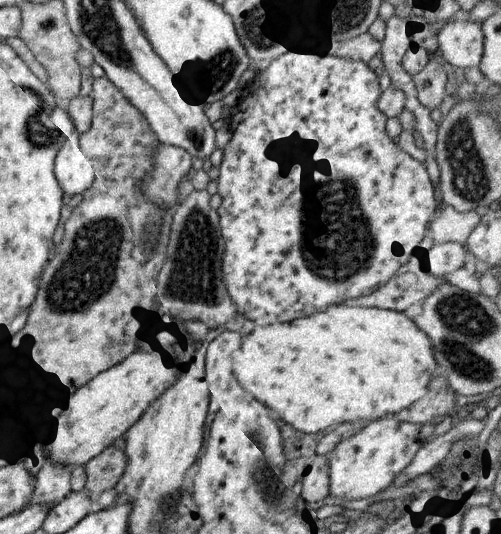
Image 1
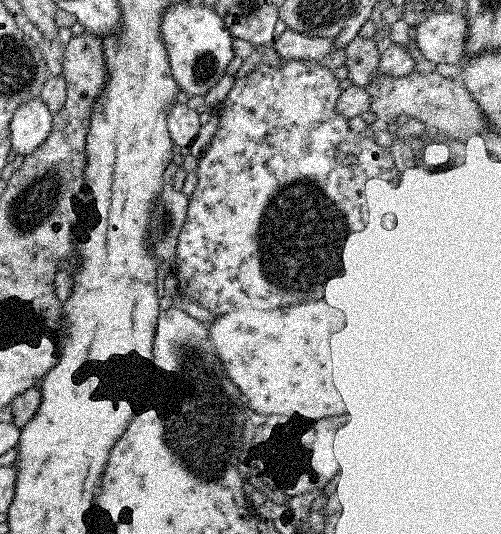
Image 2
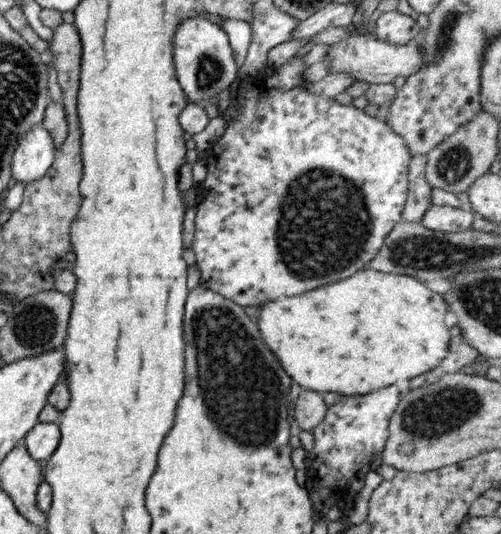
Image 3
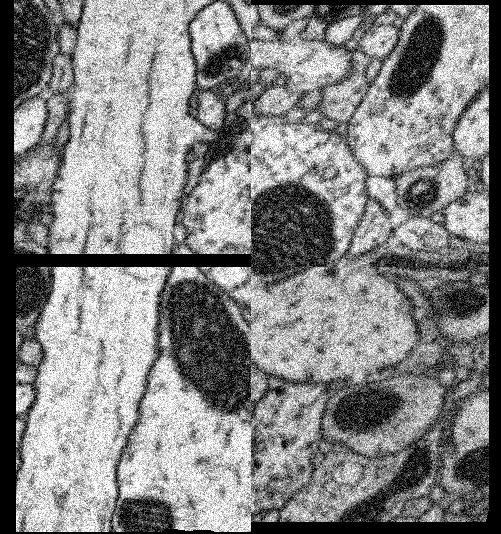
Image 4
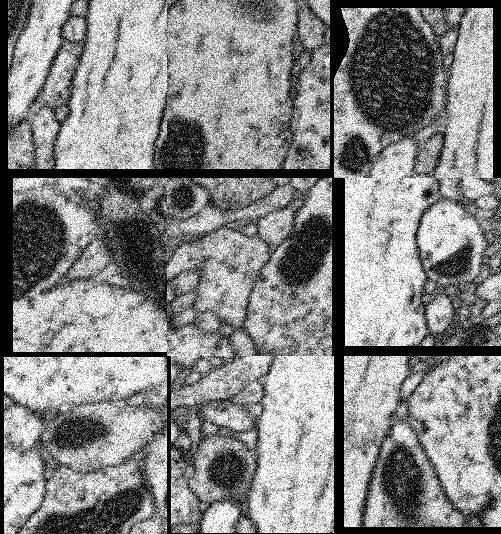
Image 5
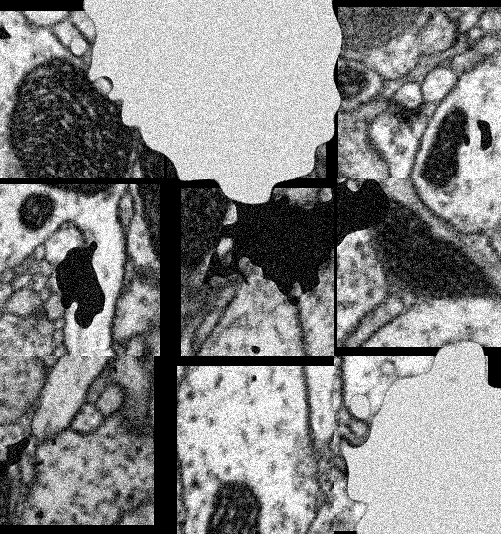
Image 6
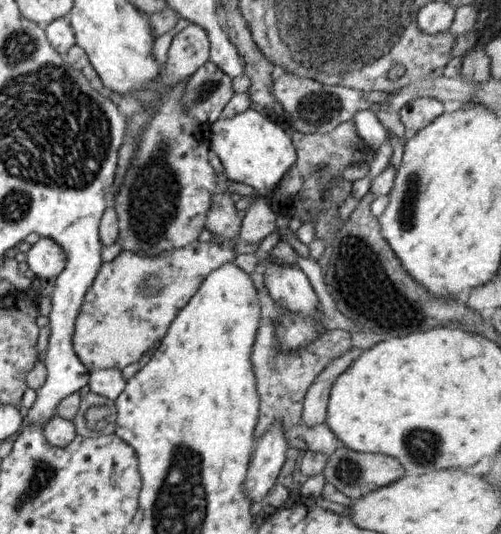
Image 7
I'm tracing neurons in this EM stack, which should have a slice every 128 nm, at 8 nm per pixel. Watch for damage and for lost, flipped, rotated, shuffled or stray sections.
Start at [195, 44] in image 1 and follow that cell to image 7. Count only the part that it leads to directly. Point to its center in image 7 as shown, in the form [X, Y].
[255, 150]

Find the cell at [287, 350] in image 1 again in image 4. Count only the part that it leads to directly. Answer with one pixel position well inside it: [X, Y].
[341, 320]

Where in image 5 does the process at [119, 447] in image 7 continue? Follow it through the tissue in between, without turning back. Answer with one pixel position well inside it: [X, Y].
[55, 91]

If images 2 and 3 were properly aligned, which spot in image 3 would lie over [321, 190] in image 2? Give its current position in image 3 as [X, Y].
[329, 160]

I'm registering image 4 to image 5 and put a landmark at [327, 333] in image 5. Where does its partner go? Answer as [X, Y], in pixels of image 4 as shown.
[427, 152]

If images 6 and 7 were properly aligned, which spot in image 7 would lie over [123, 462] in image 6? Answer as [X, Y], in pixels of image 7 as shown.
[99, 482]

